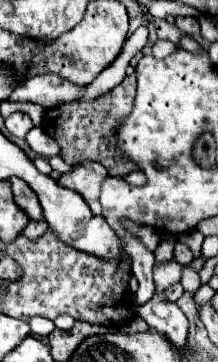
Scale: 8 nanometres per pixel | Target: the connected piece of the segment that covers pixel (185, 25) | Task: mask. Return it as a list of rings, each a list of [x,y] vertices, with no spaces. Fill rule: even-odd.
[[[178,16],[176,26],[178,26],[178,30],[182,30],[188,36],[194,36],[196,32],[200,32],[200,24],[190,16]]]

